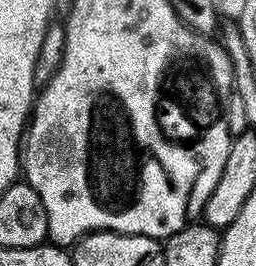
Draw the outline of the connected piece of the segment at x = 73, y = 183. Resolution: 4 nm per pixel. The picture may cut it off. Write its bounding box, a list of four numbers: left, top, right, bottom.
[21,21,233,247]

